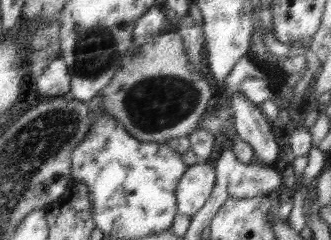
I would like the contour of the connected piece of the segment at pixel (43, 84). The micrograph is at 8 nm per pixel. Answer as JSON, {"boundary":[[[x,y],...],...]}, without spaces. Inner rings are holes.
{"boundary":[[[55,59],[42,74],[36,79],[38,94],[44,94],[46,98],[62,97],[71,91],[70,73],[67,65],[61,59]]]}

